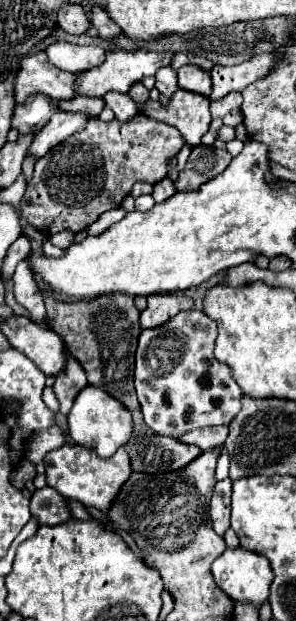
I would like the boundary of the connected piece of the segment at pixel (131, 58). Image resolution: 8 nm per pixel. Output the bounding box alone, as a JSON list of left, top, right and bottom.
[74,49,172,97]

